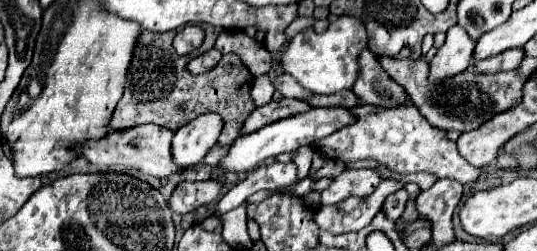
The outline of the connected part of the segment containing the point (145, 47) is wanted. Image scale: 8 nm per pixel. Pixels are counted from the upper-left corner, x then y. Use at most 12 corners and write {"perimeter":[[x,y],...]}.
{"perimeter":[[140,31],[110,125],[178,131],[218,113],[232,145],[254,111],[250,71],[224,55],[192,75],[176,31]]}

